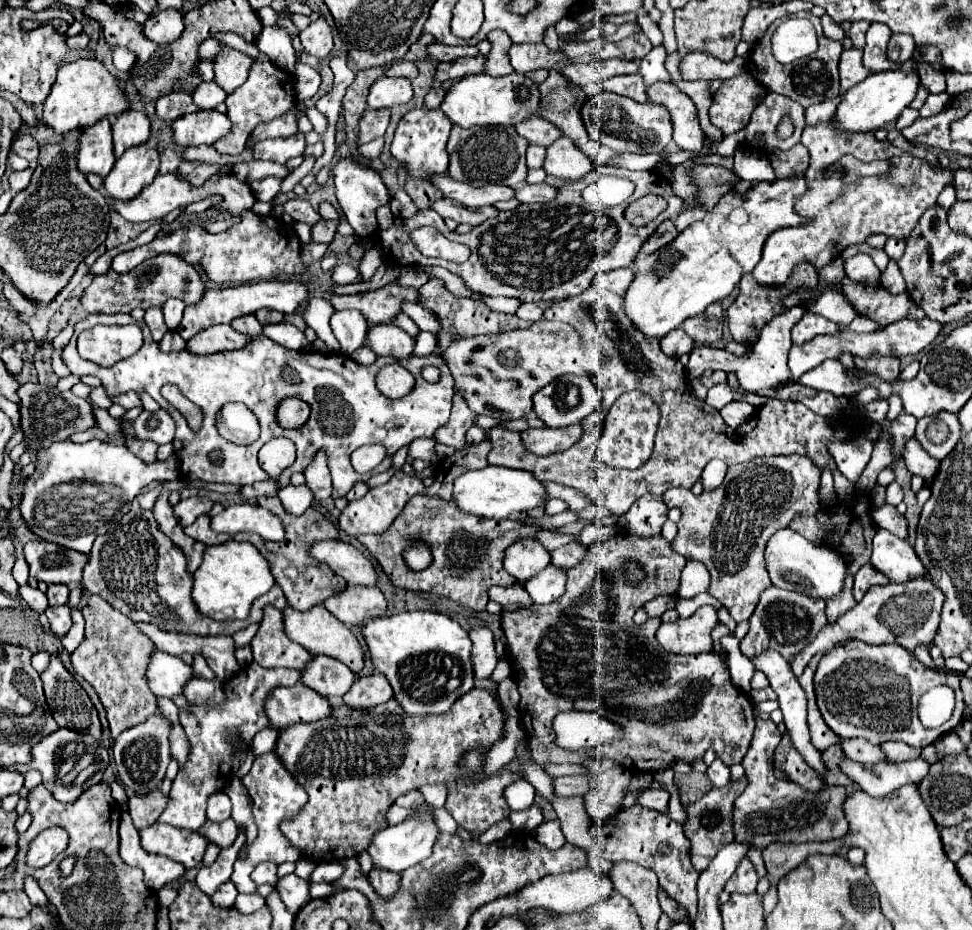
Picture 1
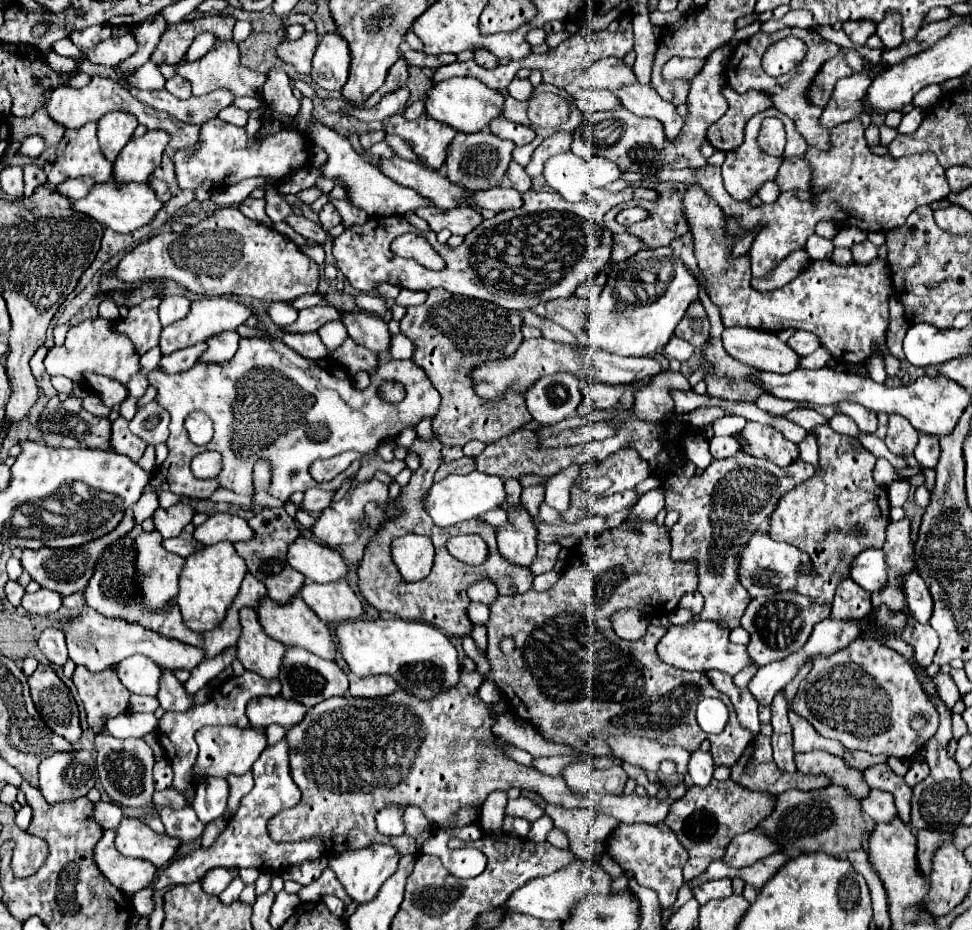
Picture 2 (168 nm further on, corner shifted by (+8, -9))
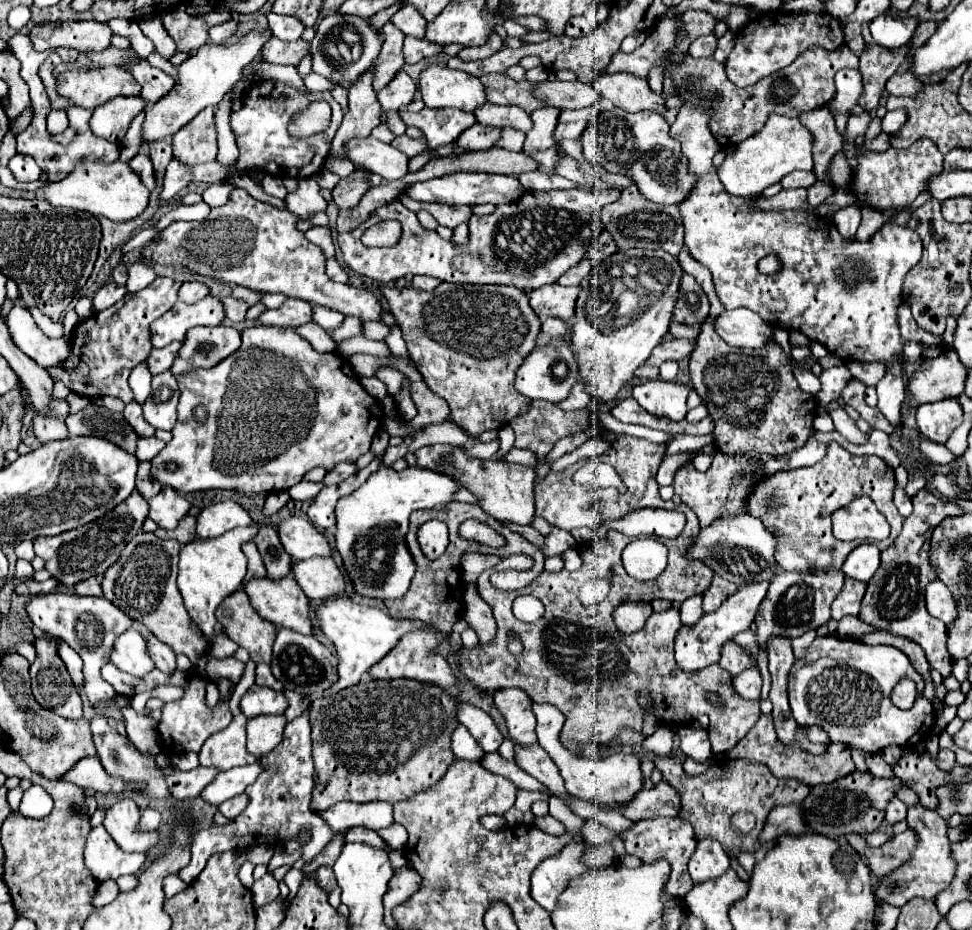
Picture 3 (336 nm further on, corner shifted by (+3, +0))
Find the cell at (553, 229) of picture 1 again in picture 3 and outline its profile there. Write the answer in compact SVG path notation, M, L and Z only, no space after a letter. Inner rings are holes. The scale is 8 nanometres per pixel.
M565 189L565 191L525 191L515 203L497 205L491 215L469 219L467 245L453 245L419 225L417 215L403 207L399 199L377 209L371 219L359 225L355 231L339 235L339 247L345 263L359 275L371 277L381 283L397 281L405 275L429 275L441 281L455 283L479 283L479 285L515 285L523 291L555 283L569 267L585 257L585 247L601 233L601 223L593 223L591 217L599 213L607 203L615 201L617 189ZM399 219L403 235L397 245L389 249L371 249L361 243L361 235L368 228L385 221Z

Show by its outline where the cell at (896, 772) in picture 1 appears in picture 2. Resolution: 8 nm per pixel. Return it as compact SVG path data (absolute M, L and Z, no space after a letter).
M870 790L868 796L862 798L862 810L876 822L890 820L896 814L894 796L884 790Z

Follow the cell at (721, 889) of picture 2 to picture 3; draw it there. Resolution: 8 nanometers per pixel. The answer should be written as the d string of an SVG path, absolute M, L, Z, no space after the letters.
M699 839L697 851L689 861L689 875L695 883L715 879L729 867L729 857L717 839Z

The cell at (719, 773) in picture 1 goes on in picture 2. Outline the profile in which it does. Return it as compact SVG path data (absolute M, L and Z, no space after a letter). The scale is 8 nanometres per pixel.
M696 750L690 758L690 764L688 764L688 774L692 778L692 782L700 788L708 786L710 780L712 780L712 772L714 772L714 764L712 764L712 756L710 752L702 752L702 750Z

